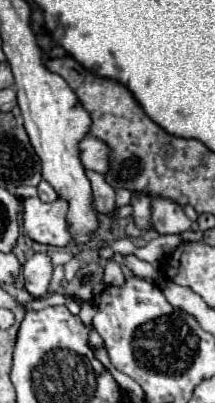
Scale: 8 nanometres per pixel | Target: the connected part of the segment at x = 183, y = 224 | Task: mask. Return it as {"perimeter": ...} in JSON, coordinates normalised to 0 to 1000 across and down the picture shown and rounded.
{"perimeter":[[[702,484],[702,553],[749,583],[833,583],[851,573],[907,573],[916,553],[870,543],[851,514],[795,494]]]}

